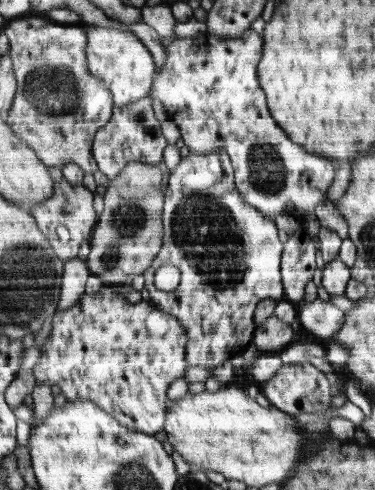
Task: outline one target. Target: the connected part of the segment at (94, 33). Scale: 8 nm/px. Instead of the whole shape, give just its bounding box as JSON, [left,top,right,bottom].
[88,27,157,107]

